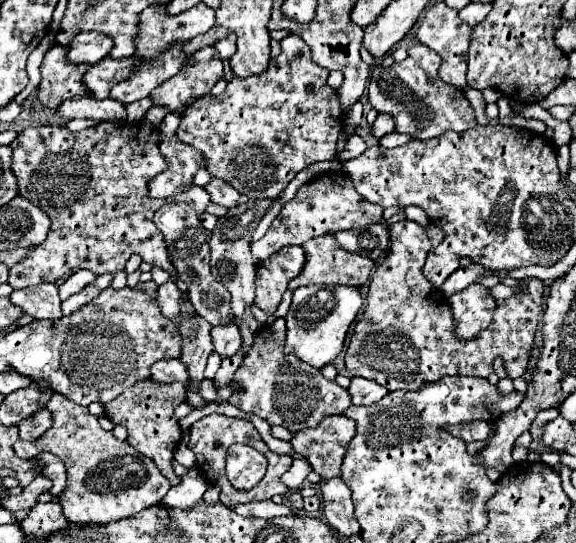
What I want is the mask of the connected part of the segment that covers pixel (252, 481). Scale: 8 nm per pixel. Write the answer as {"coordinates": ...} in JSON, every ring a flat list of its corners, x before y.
{"coordinates":[[232,444,226,456,226,478,237,490,250,490,264,478,266,456,252,446]]}

